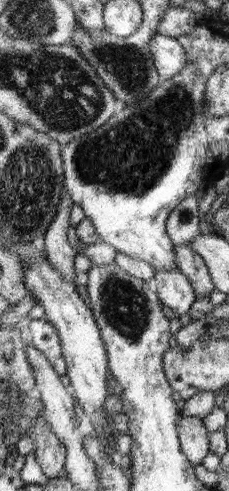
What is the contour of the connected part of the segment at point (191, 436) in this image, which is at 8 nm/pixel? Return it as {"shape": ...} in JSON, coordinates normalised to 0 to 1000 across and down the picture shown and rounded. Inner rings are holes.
{"shape":[[[790,847],[786,894],[803,927],[838,943],[860,943],[860,949],[878,947],[886,935],[917,923],[895,857],[860,847]]]}

